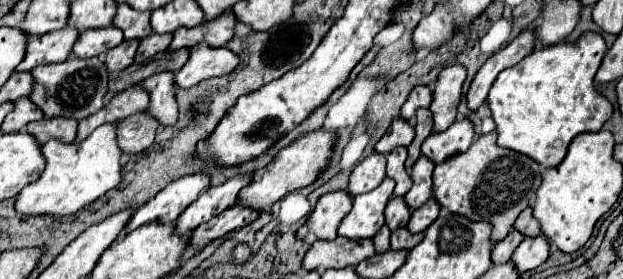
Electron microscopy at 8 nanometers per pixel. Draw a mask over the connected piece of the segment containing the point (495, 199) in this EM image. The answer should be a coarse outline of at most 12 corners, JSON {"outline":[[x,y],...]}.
{"outline":[[496,132],[434,168],[434,198],[492,222],[492,240],[534,202],[542,166]]}

